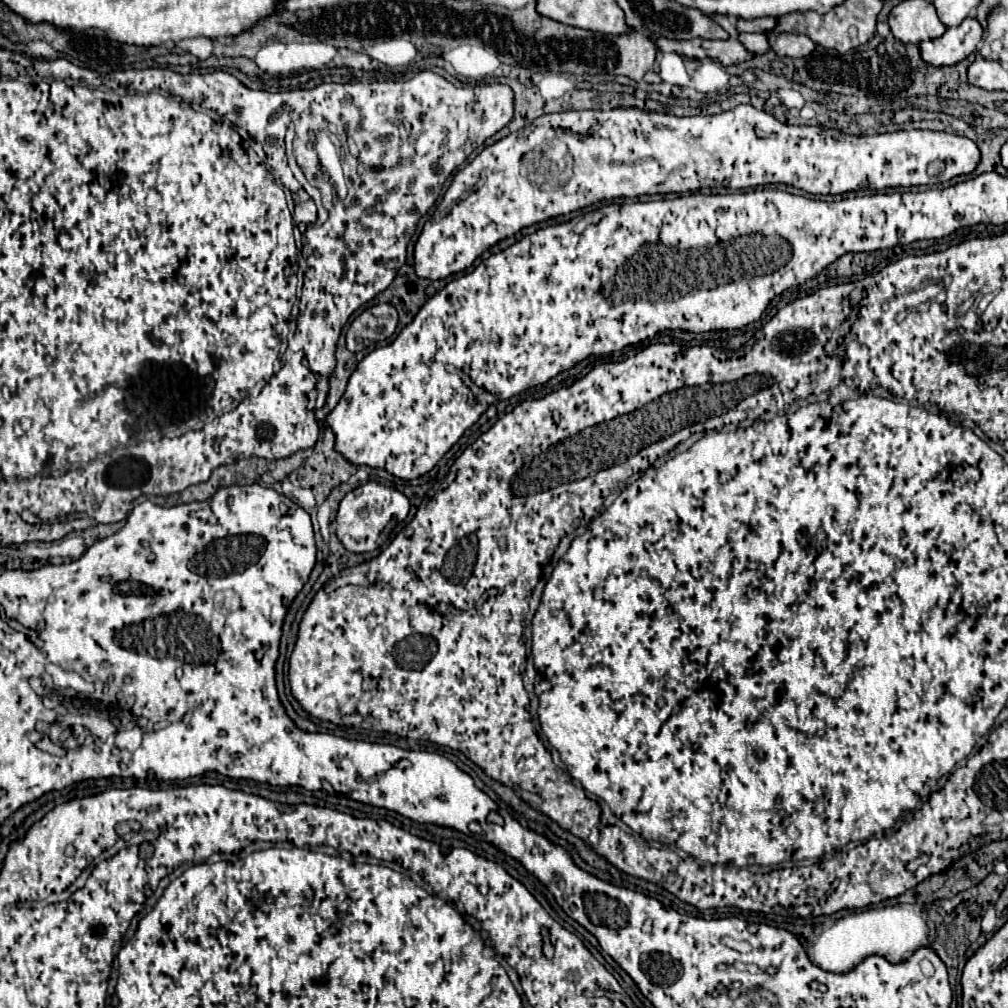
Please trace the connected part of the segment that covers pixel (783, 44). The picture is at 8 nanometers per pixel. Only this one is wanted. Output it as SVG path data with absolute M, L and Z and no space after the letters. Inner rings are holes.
M767 33L771 49L781 57L807 57L813 53L815 43L805 35L793 35L793 33Z

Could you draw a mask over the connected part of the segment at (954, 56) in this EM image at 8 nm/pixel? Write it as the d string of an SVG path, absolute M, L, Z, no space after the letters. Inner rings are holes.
M967 17L961 25L949 27L941 37L921 43L921 57L931 65L955 65L975 53L983 37L983 27L975 17Z

